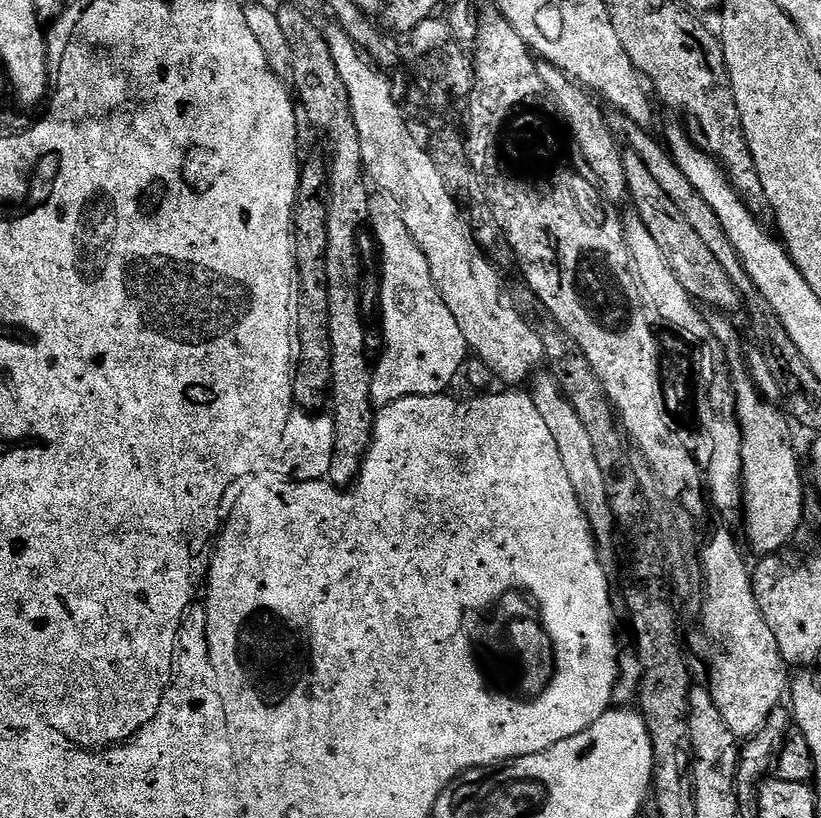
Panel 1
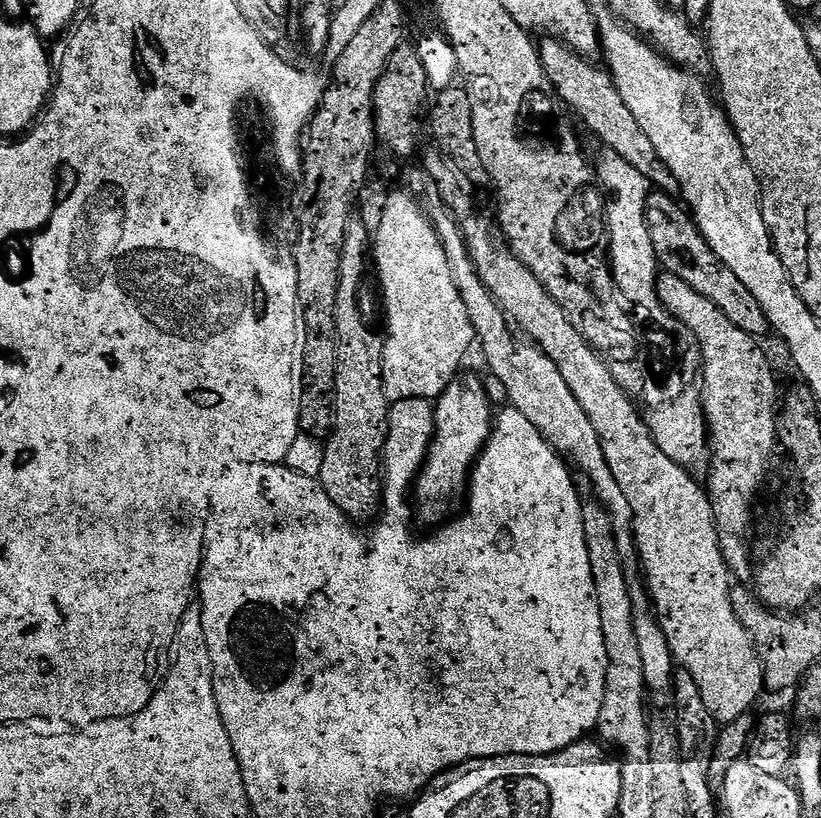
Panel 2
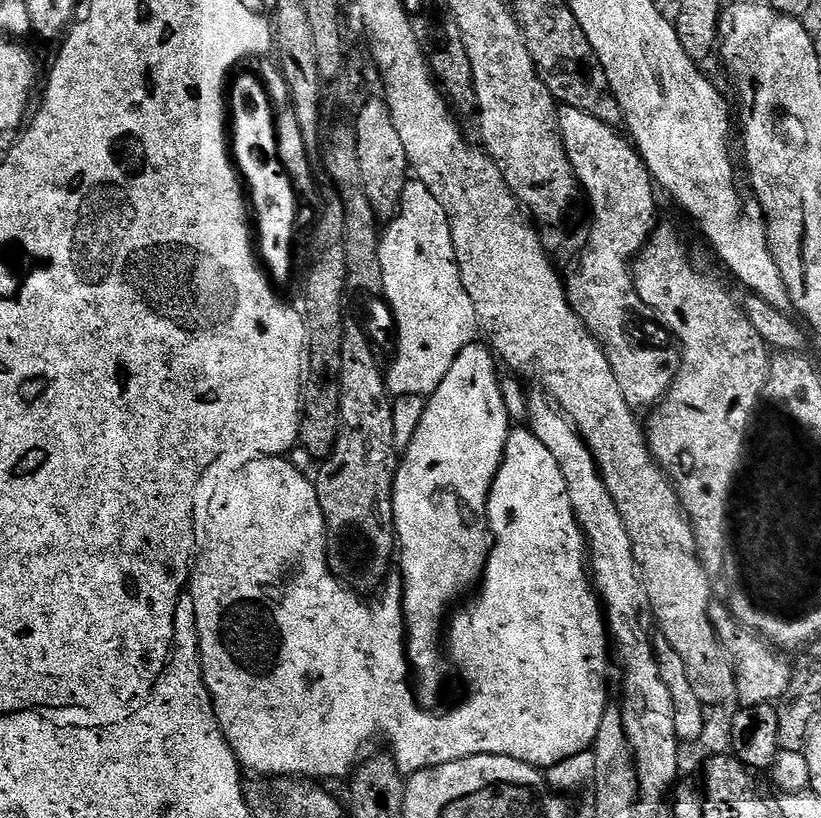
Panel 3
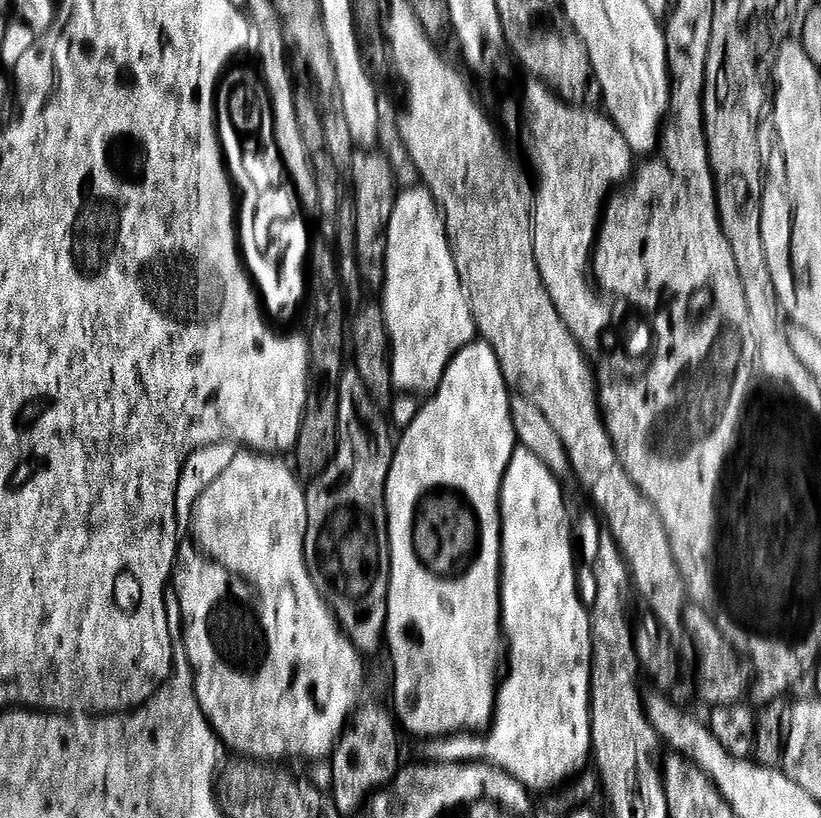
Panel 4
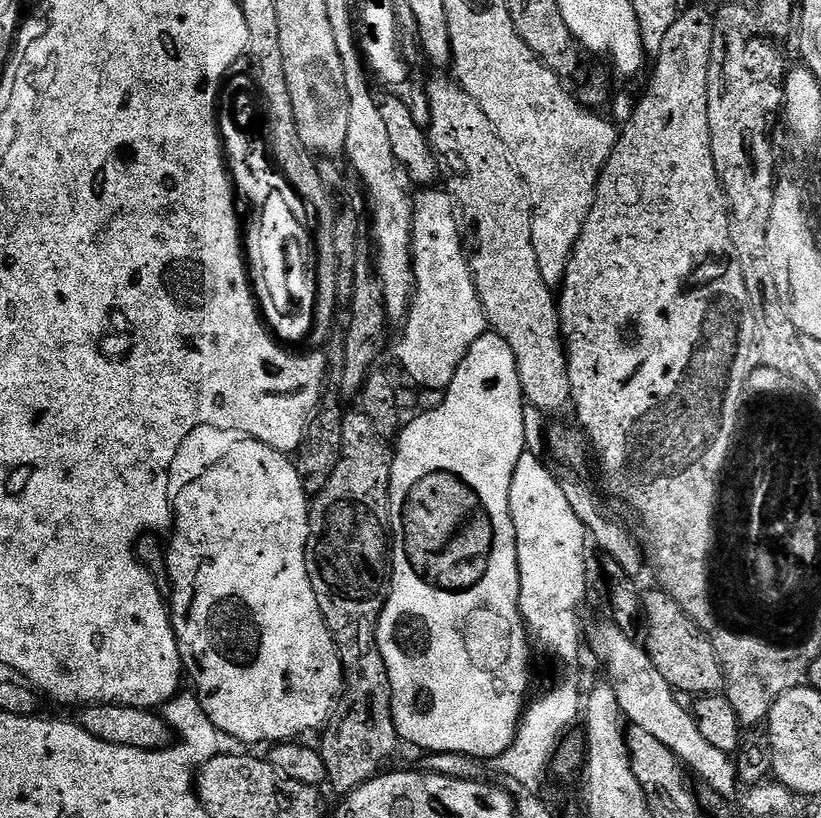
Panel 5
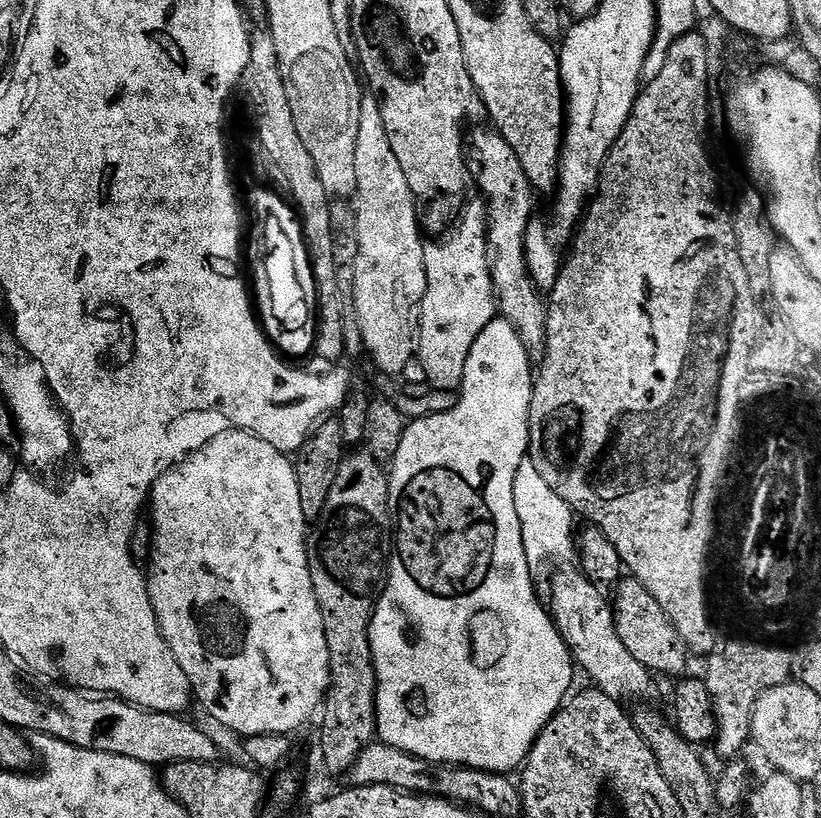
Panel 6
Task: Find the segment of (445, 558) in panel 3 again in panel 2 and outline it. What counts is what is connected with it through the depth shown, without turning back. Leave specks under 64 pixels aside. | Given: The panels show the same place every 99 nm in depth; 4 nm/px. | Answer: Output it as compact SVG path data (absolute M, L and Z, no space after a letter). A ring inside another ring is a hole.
M457 375L435 401L436 434L428 448L428 459L414 485L415 515L419 519L421 516L431 526L439 525L449 515L447 512L452 500L465 495L472 468L492 435L494 407L484 393L484 384L476 376L464 375Z

